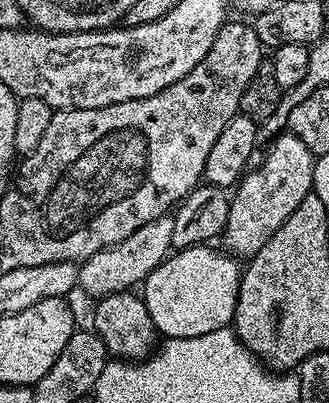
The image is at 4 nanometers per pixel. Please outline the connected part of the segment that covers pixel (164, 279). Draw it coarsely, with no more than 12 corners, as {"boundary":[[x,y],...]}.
{"boundary":[[213,245],[174,250],[145,278],[158,336],[232,324],[243,267]]}

